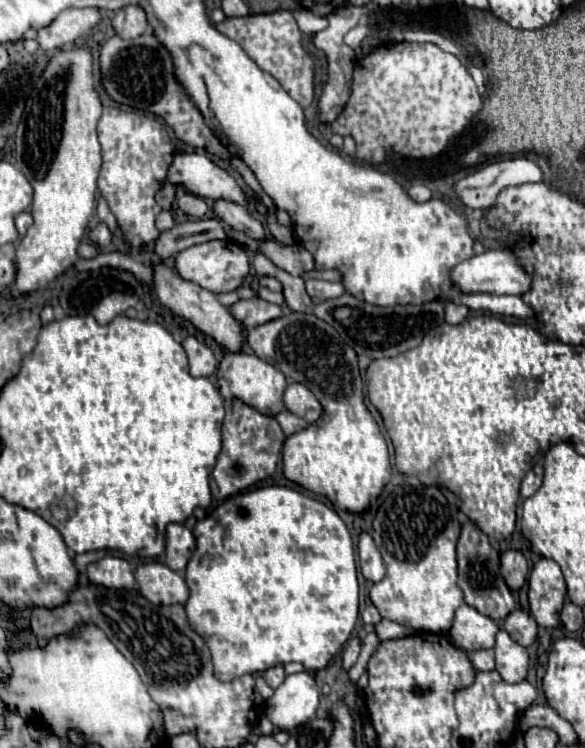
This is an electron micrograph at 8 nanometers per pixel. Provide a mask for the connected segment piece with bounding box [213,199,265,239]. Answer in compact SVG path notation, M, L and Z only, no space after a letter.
M213 201L213 213L215 217L219 217L223 223L227 223L229 227L237 229L237 231L245 231L249 237L259 237L263 239L265 237L265 231L263 231L263 225L253 219L245 207L233 203L233 201Z

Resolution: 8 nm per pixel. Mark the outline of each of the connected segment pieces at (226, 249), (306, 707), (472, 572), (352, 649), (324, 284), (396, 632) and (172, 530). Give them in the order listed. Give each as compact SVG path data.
M227 239L207 241L203 245L193 245L191 249L181 251L175 259L175 269L185 281L197 283L211 293L235 291L239 285L243 285L245 277L249 275L249 267L251 267L251 261L249 261L247 251Z
M311 673L287 675L283 685L265 703L265 715L281 731L291 731L309 721L319 707L321 689Z
M467 521L461 527L461 535L457 541L457 563L459 563L457 585L465 595L465 603L475 607L479 613L491 617L493 621L503 621L515 609L515 599L507 583L503 581L499 569L499 553L491 547L487 535L473 521Z
M359 639L347 641L347 645L345 645L345 649L343 649L343 669L345 669L345 671L349 671L351 665L357 661L359 649L361 649L361 641L359 641Z
M309 279L307 281L307 293L309 297L317 297L317 299L335 299L339 295L345 293L341 283L331 283L331 281L319 281L319 279Z
M381 619L377 625L375 625L375 633L379 637L379 641L389 641L389 639L399 639L399 637L405 637L405 635L411 635L411 629L395 623L395 621L389 621L389 619Z
M171 523L167 525L167 539L165 539L165 545L167 545L167 565L177 571L177 573L183 573L185 567L187 567L187 561L191 559L191 553L195 551L195 537L193 533L181 525L181 523Z

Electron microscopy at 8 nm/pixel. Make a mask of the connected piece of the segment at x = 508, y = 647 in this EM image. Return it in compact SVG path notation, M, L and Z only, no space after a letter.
M507 631L497 633L497 645L495 645L495 661L497 661L497 673L507 683L519 683L527 677L529 667L529 655L525 647L515 643Z

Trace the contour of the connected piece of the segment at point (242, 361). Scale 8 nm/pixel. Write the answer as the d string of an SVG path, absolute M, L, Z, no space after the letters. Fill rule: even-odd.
M227 353L223 357L223 361L219 363L217 383L219 383L219 391L225 399L237 397L263 415L277 415L285 409L285 405L283 405L283 391L287 389L285 375L279 373L273 365L261 361L253 353Z

